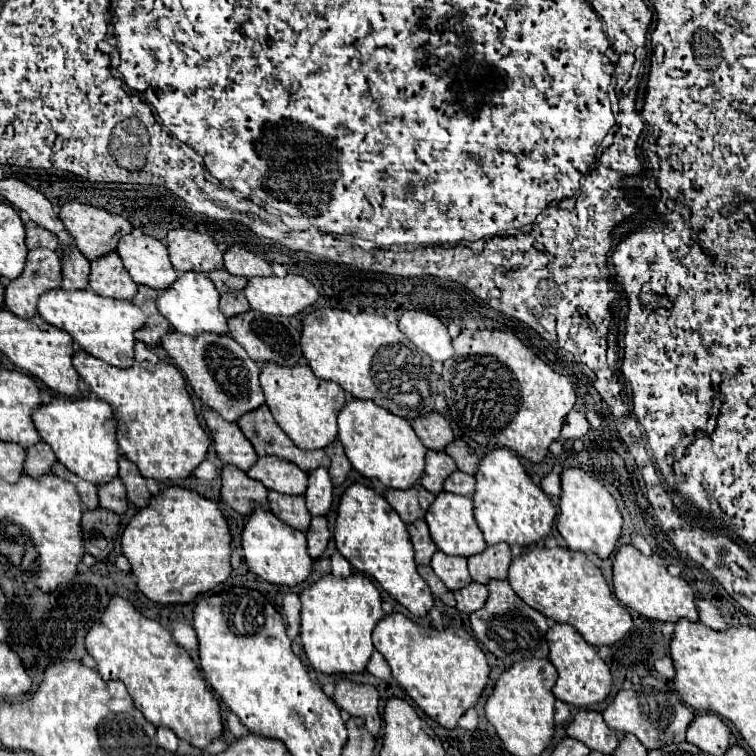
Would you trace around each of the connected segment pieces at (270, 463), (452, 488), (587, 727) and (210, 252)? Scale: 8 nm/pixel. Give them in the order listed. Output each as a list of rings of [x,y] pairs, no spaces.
[[[259,457],[247,475],[263,483],[271,491],[285,493],[285,495],[305,495],[307,473],[285,459]]]
[[[455,471],[447,481],[445,481],[445,491],[449,493],[457,493],[457,495],[467,495],[471,497],[475,491],[475,477]]]
[[[579,711],[567,725],[567,735],[585,743],[591,751],[613,755],[619,745],[619,737],[609,729],[597,711]]]
[[[173,229],[167,235],[167,249],[177,271],[215,271],[223,269],[223,253],[205,233]]]

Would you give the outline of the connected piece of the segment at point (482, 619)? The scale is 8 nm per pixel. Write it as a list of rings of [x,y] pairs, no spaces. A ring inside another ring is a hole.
[[[491,581],[489,583],[489,599],[481,611],[475,611],[469,615],[471,629],[485,645],[487,651],[491,651],[495,657],[505,659],[509,663],[517,663],[521,659],[547,659],[549,657],[549,647],[547,647],[547,619],[531,609],[527,603],[523,603],[511,585],[507,581]]]

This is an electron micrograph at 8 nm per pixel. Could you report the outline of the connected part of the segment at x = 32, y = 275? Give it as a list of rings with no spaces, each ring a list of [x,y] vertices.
[[[29,251],[25,271],[5,289],[5,305],[13,315],[29,319],[37,313],[37,299],[51,289],[61,289],[61,257],[57,251]]]

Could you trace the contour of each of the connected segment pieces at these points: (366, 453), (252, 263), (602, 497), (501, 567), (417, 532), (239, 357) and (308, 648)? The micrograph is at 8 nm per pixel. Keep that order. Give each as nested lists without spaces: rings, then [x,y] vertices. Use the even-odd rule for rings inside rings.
[[[353,399],[339,413],[339,441],[353,469],[367,479],[379,479],[387,489],[415,487],[425,469],[427,447],[417,439],[413,425],[375,403]]]
[[[231,247],[227,253],[225,253],[225,271],[229,271],[231,275],[237,275],[237,277],[271,277],[273,275],[273,269],[267,261],[263,261],[261,257],[253,255],[251,251],[247,249],[241,249],[241,247]]]
[[[567,469],[561,475],[561,503],[559,503],[559,519],[557,529],[561,537],[567,541],[571,551],[595,553],[599,559],[609,559],[609,555],[617,549],[617,541],[621,537],[623,517],[613,499],[613,495],[593,477],[589,477],[581,469]]]
[[[491,545],[483,553],[469,557],[469,573],[475,583],[487,585],[491,579],[507,579],[507,569],[511,561],[513,555],[509,545]]]
[[[419,519],[413,525],[409,525],[407,529],[409,529],[409,535],[411,535],[413,547],[415,547],[415,561],[417,561],[417,565],[429,565],[433,553],[437,551],[437,547],[435,547],[435,543],[433,543],[433,539],[429,535],[427,523]]]
[[[177,331],[163,335],[161,347],[175,361],[175,367],[185,375],[195,395],[227,421],[237,421],[241,415],[261,407],[265,395],[259,383],[259,365],[249,359],[245,349],[229,335],[181,335]]]
[[[361,573],[347,579],[335,579],[333,575],[321,577],[315,585],[301,593],[301,641],[305,655],[315,671],[333,673],[363,673],[373,655],[371,633],[383,619],[381,593],[373,581]]]

